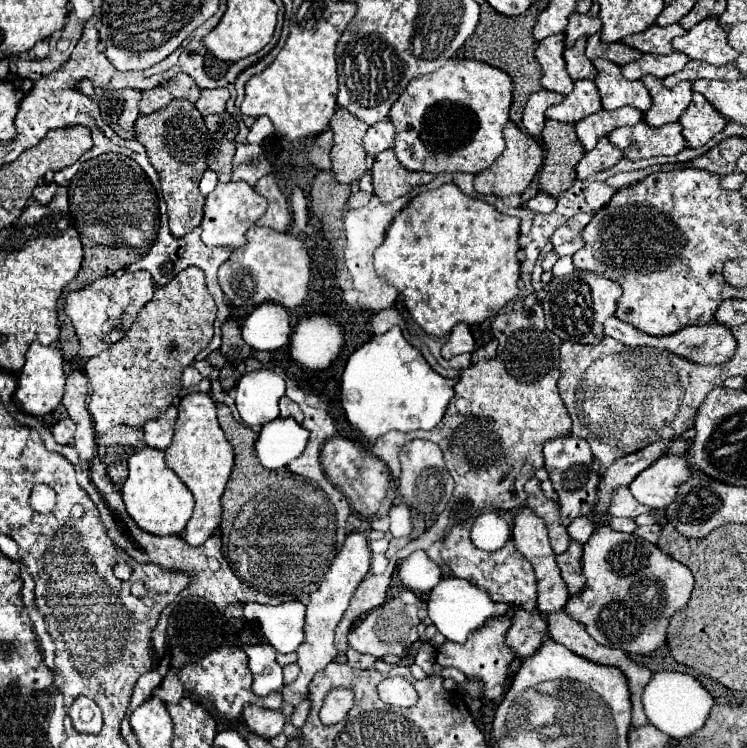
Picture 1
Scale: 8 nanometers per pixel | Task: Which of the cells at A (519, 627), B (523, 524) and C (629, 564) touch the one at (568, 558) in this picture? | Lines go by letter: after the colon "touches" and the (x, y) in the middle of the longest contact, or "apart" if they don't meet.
A: apart
B: touches (561, 575)
C: touches (582, 572)

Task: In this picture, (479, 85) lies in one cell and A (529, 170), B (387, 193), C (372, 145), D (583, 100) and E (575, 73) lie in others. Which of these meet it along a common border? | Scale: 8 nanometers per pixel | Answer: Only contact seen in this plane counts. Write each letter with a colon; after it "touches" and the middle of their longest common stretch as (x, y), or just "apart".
A: touches (500, 153)
B: touches (407, 168)
C: touches (394, 131)
D: apart
E: apart

